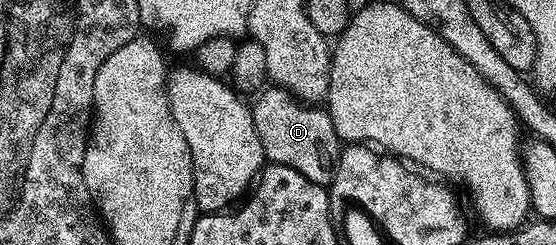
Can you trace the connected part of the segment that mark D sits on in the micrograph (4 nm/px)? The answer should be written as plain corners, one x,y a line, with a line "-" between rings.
268,86
263,89
255,97
256,101
251,101
250,107
252,110
252,117
254,118
254,130
258,130
258,142
262,142
262,150
264,151
265,161
281,164
282,166
290,166
290,170
298,170
298,174
302,174
302,178
310,178
310,182
315,184
323,184
325,186
331,185
334,174
336,173
336,164
340,161
340,153
342,151
342,141
334,130
334,122
330,122
330,114
323,107
317,106
312,102
305,102
296,96
293,92
288,92
285,88
279,86

